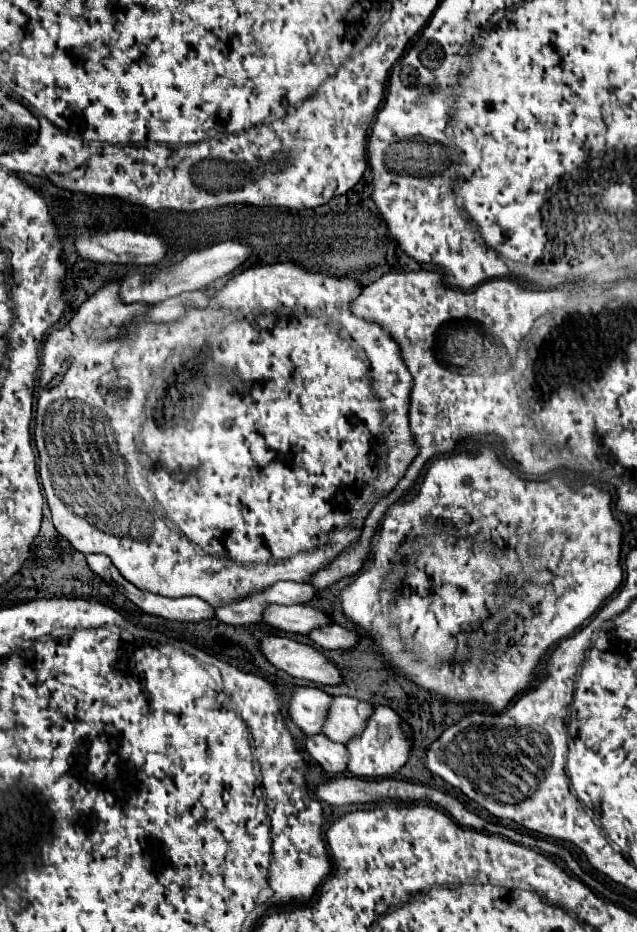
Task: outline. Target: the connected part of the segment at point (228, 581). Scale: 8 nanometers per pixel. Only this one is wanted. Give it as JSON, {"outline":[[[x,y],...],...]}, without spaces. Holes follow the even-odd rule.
{"outline":[[[281,262],[281,264],[269,264],[269,266],[249,268],[249,270],[243,270],[243,272],[241,272],[241,312],[237,312],[237,318],[233,320],[233,324],[229,324],[229,332],[225,332],[225,336],[221,336],[221,332],[211,334],[211,330],[209,330],[209,324],[213,324],[213,320],[221,320],[221,316],[219,316],[219,318],[207,318],[207,308],[199,309],[191,304],[186,304],[185,307],[187,312],[182,319],[170,325],[153,324],[153,322],[147,322],[147,320],[145,320],[145,316],[147,316],[145,312],[149,310],[145,302],[125,304],[125,302],[119,298],[119,282],[107,282],[107,284],[103,284],[93,296],[89,296],[89,298],[81,304],[79,312],[71,318],[69,324],[51,330],[51,334],[49,334],[47,340],[45,340],[43,352],[41,352],[41,378],[39,378],[41,406],[39,406],[39,400],[37,400],[35,446],[37,446],[37,450],[39,450],[39,478],[41,478],[41,484],[43,484],[43,490],[45,490],[45,498],[47,498],[51,516],[53,516],[53,526],[55,526],[55,530],[57,530],[65,540],[69,540],[71,546],[73,546],[75,550],[79,550],[81,554],[105,554],[105,556],[109,556],[111,562],[113,562],[113,564],[117,566],[117,570],[121,572],[121,576],[127,578],[131,584],[135,584],[135,586],[141,588],[141,590],[147,590],[147,592],[153,592],[153,594],[161,594],[161,596],[169,596],[169,598],[197,596],[197,598],[209,602],[213,608],[217,608],[217,606],[221,606],[221,604],[233,604],[233,602],[237,602],[237,600],[245,600],[247,596],[251,596],[251,594],[255,594],[255,592],[263,592],[265,588],[273,586],[273,584],[279,582],[279,580],[309,582],[311,576],[313,576],[317,570],[325,568],[331,560],[335,560],[335,558],[341,554],[341,550],[353,546],[353,544],[359,540],[361,530],[363,530],[363,522],[365,522],[367,514],[371,512],[371,508],[375,506],[375,502],[377,502],[381,496],[389,494],[389,492],[395,488],[395,484],[399,482],[399,478],[405,474],[405,470],[409,468],[409,464],[411,464],[413,458],[417,456],[417,448],[419,448],[419,446],[415,444],[413,434],[411,434],[411,428],[409,428],[409,396],[411,396],[411,388],[413,388],[413,376],[411,376],[409,368],[405,366],[405,362],[401,360],[401,348],[399,348],[399,344],[393,340],[393,336],[389,336],[389,332],[387,332],[381,324],[371,322],[371,320],[361,320],[361,318],[357,318],[357,316],[351,312],[351,302],[357,298],[357,294],[361,294],[361,290],[363,290],[361,282],[357,282],[357,280],[353,280],[353,278],[337,278],[337,276],[329,276],[329,274],[323,274],[323,272],[307,272],[305,268],[301,268],[301,266],[293,264],[293,262]],[[343,328],[345,328],[347,336],[341,334]],[[199,332],[201,332],[201,336],[203,336],[203,334],[205,334],[205,336],[221,336],[221,340],[217,340],[217,344],[213,344],[213,348],[201,348],[201,352],[193,352],[193,356],[189,356],[189,360],[177,360],[177,364],[173,364],[173,368],[169,368],[169,372],[165,372],[163,366],[165,366],[167,358],[169,358],[173,352],[185,350],[185,348],[195,350],[195,340],[199,338]],[[57,374],[63,374],[59,386],[55,386],[55,384],[57,384]],[[165,518],[167,518],[169,524],[177,526],[179,532],[181,532],[189,542],[183,540],[183,536],[181,536],[175,528],[169,528],[169,526],[165,524]],[[337,528],[345,528],[345,530],[339,532],[337,544],[329,544],[329,542],[331,542],[331,540],[329,540],[329,534],[331,534],[333,530],[337,530]],[[195,544],[201,548],[201,552],[197,550]]]}

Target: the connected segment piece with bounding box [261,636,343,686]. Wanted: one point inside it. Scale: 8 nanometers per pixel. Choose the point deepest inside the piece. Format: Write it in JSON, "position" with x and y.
{"position":[302,661]}

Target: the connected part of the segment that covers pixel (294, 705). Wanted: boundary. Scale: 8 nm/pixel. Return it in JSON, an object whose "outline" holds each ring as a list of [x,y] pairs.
{"outline":[[[295,688],[289,704],[289,716],[307,736],[321,734],[331,700],[333,698],[319,688]]]}

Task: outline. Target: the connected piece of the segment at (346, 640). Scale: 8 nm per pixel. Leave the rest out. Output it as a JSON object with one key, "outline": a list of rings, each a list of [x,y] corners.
{"outline":[[[331,624],[331,626],[325,626],[325,628],[317,628],[309,634],[309,638],[325,648],[325,650],[351,650],[357,646],[357,642],[361,640],[359,632],[355,630],[347,630],[339,624]]]}

